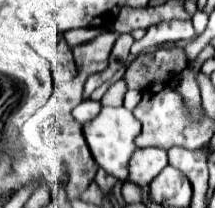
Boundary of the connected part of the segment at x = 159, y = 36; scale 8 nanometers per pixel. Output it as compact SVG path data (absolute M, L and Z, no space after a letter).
M175 20L175 22L155 24L147 30L147 34L141 40L137 40L131 46L131 54L137 56L139 52L143 52L149 46L161 46L161 44L179 42L179 40L193 40L193 38L195 38L195 32L193 32L191 20Z

